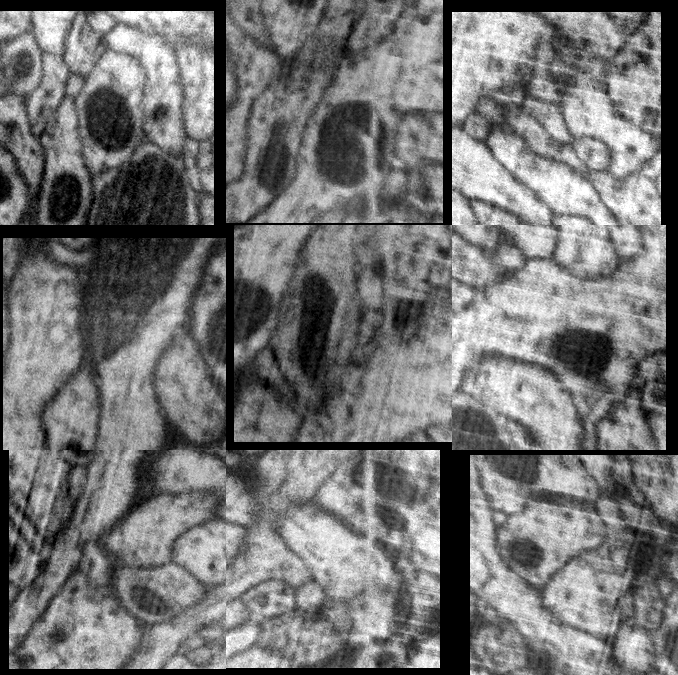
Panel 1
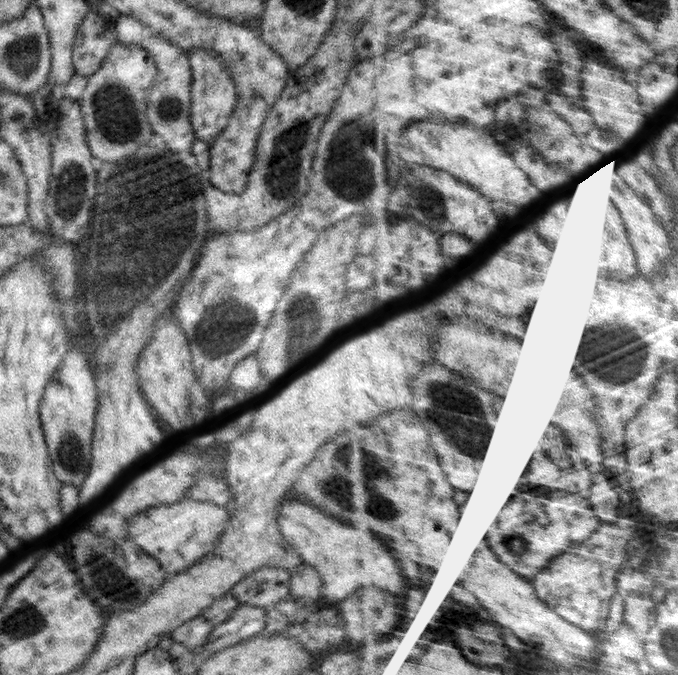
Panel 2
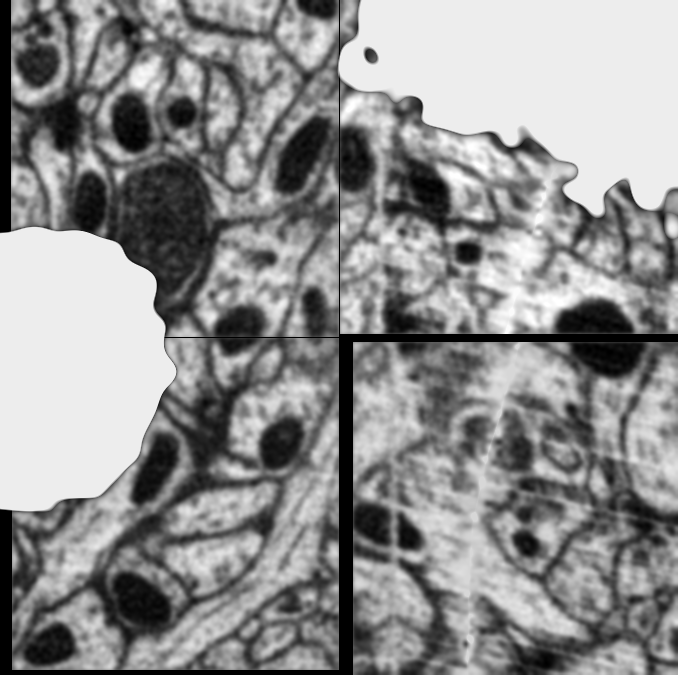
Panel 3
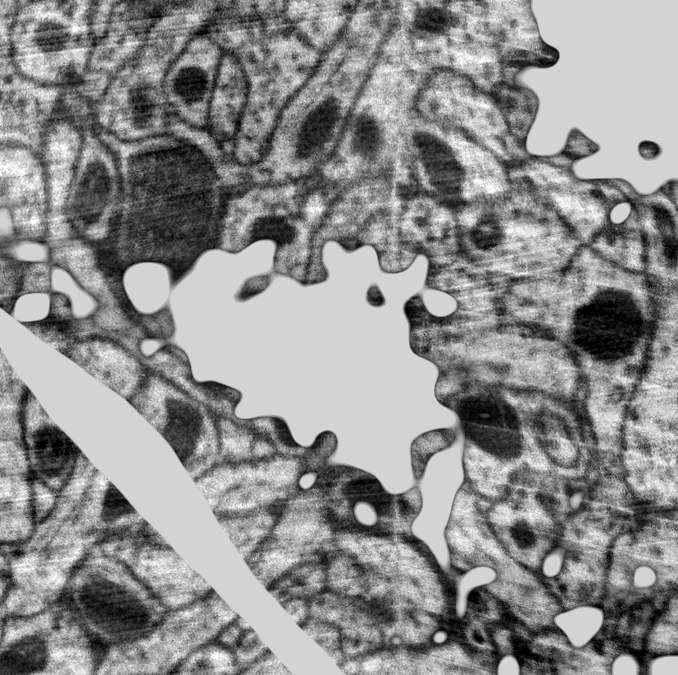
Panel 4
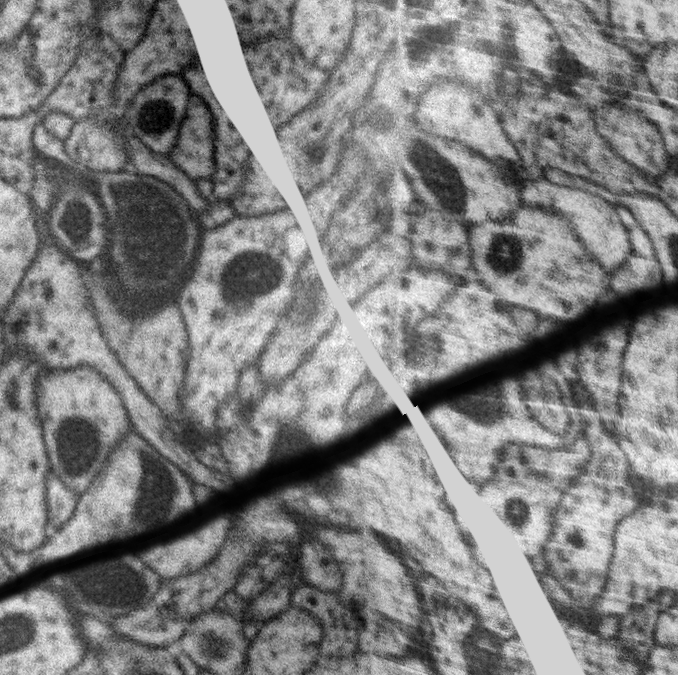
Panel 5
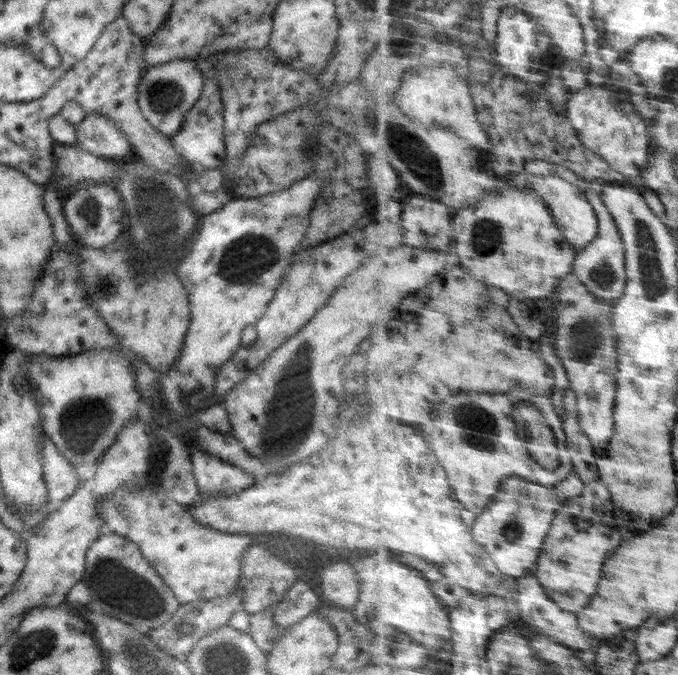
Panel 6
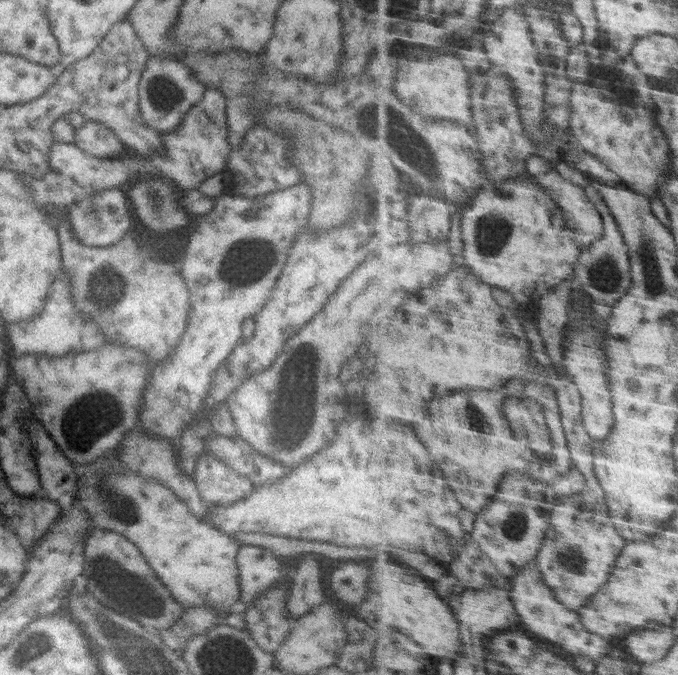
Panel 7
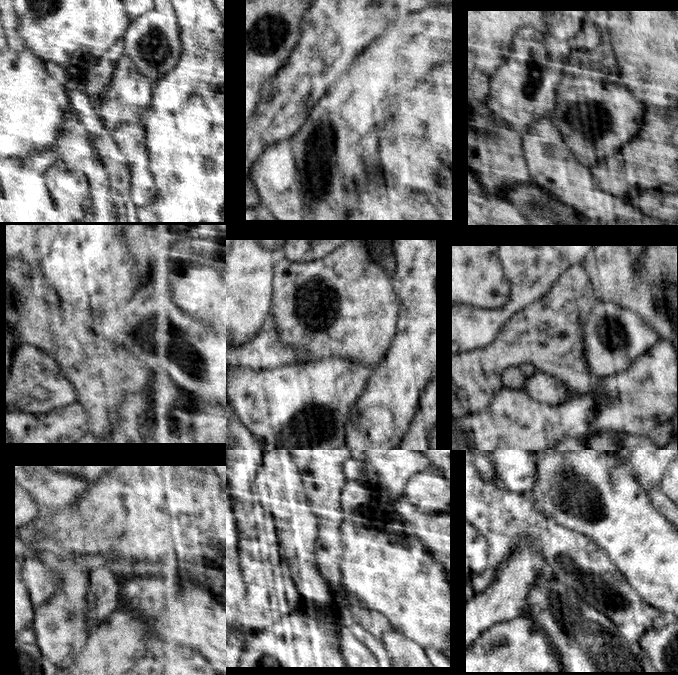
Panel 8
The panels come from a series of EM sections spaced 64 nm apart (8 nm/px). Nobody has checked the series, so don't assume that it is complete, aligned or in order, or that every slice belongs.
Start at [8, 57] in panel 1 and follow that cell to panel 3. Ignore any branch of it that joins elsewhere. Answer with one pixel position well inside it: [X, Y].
[35, 68]

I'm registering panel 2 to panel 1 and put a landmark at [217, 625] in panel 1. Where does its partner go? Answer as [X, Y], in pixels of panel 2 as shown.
[190, 615]

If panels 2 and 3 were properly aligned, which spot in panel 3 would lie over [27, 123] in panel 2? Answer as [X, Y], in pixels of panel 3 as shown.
[44, 131]

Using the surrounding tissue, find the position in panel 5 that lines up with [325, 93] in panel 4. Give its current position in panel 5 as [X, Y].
[324, 113]

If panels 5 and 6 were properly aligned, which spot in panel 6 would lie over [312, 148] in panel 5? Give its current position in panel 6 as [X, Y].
[296, 142]

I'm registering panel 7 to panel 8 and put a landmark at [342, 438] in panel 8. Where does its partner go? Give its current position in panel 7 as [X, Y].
[132, 423]

